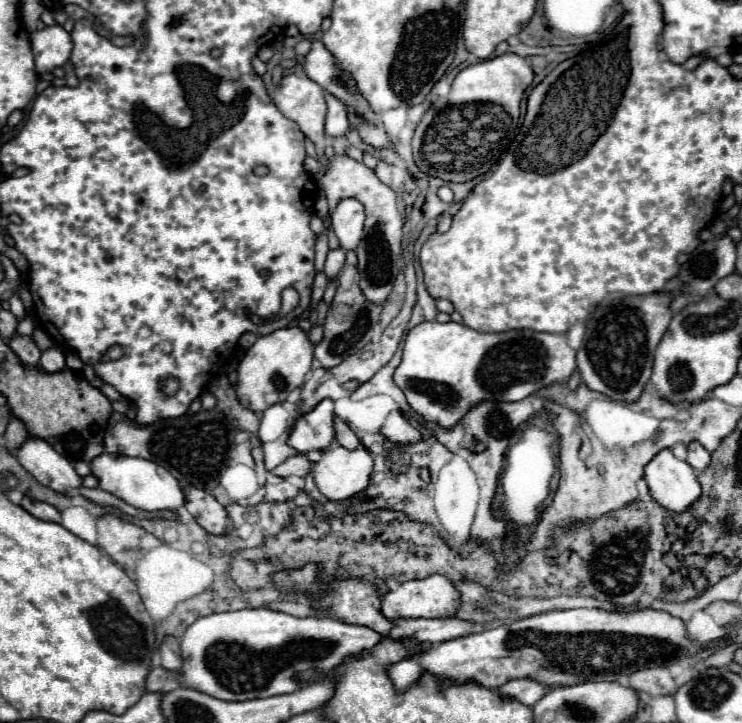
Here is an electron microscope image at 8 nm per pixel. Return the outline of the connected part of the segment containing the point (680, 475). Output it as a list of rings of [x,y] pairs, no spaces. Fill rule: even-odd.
[[[662,449],[646,467],[644,479],[650,495],[666,509],[680,513],[700,497],[700,483],[696,471],[674,457],[670,449]]]

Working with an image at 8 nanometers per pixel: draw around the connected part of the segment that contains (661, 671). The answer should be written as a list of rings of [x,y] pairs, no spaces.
[[[652,667],[652,669],[642,669],[632,673],[630,685],[638,693],[648,693],[648,695],[672,695],[676,689],[676,683],[672,675],[668,673],[666,667]]]

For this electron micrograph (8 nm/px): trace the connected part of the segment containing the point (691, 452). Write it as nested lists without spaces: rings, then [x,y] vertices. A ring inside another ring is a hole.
[[[690,441],[690,443],[688,443],[686,461],[688,461],[696,471],[702,471],[702,469],[706,469],[706,465],[710,465],[710,453],[708,453],[698,441]]]

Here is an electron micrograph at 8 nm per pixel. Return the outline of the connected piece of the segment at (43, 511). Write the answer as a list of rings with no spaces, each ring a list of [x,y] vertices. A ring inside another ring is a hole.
[[[24,497],[20,503],[28,513],[32,513],[34,517],[42,519],[42,521],[52,521],[52,523],[60,523],[60,511],[56,507],[52,507],[50,503],[44,501],[34,501],[30,497]]]

